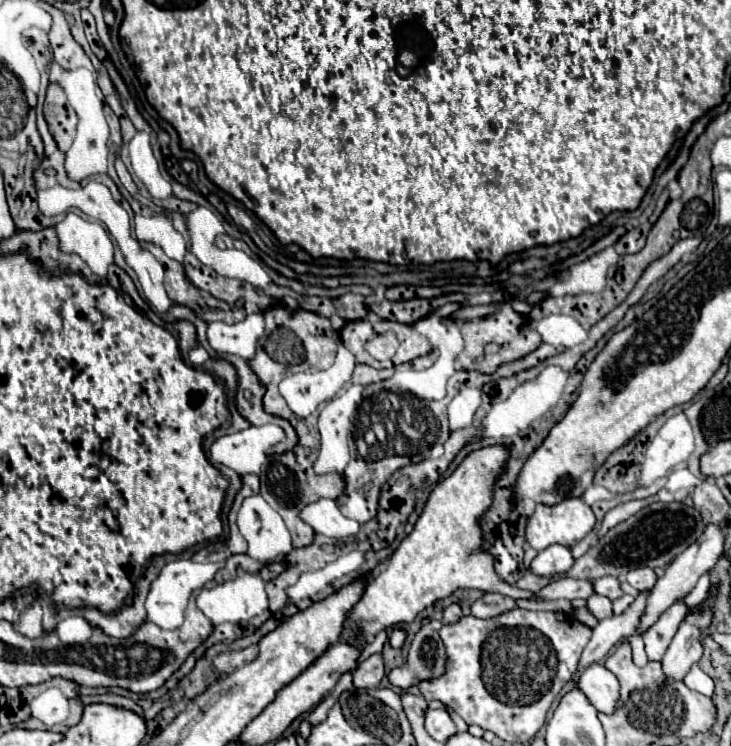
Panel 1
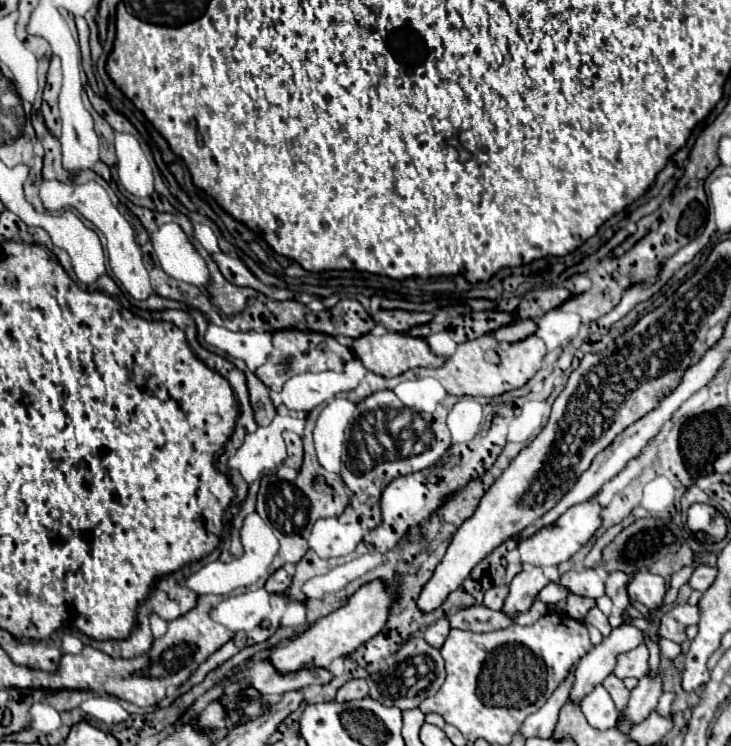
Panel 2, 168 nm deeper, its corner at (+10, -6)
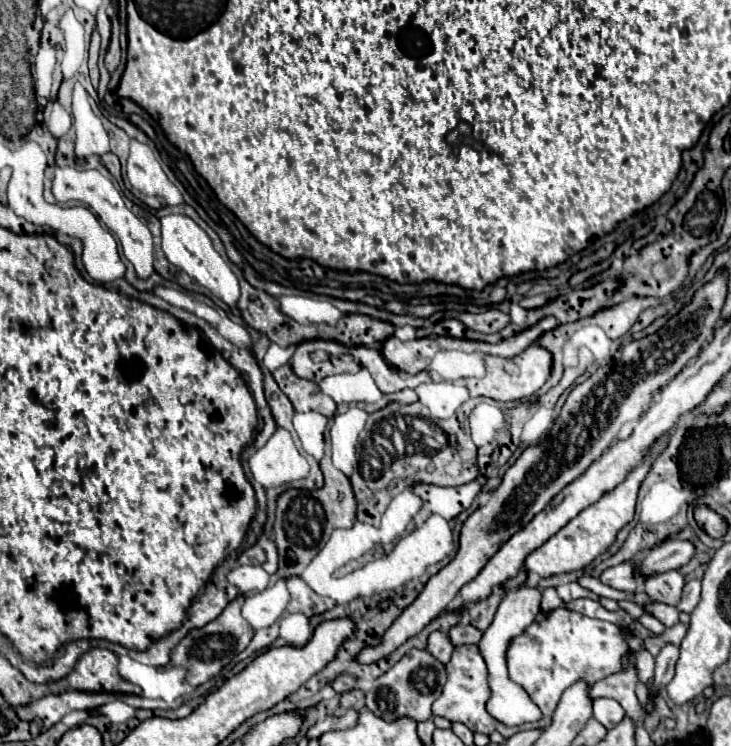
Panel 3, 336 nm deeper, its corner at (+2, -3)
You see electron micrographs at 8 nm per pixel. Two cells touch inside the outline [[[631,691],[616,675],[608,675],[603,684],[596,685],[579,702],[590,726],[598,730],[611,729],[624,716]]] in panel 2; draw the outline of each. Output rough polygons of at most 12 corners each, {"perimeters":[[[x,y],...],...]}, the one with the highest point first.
{"perimeters":[[[611,674],[603,686],[619,716],[624,716],[631,695],[624,681]],[[603,684],[579,702],[589,725],[611,729],[620,722]]]}

